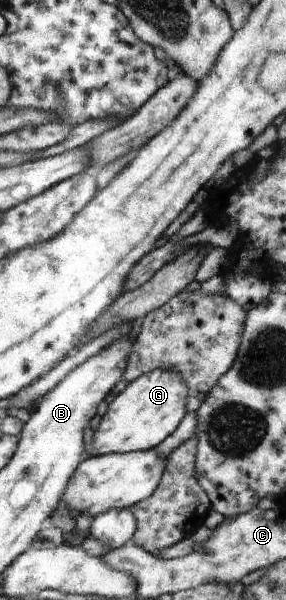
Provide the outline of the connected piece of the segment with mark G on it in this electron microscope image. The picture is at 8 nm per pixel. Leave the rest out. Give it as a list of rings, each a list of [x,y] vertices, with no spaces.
[[[154,369],[131,381],[114,397],[100,424],[94,429],[92,455],[134,453],[150,451],[176,431],[186,412],[186,399],[190,391],[176,371]]]

